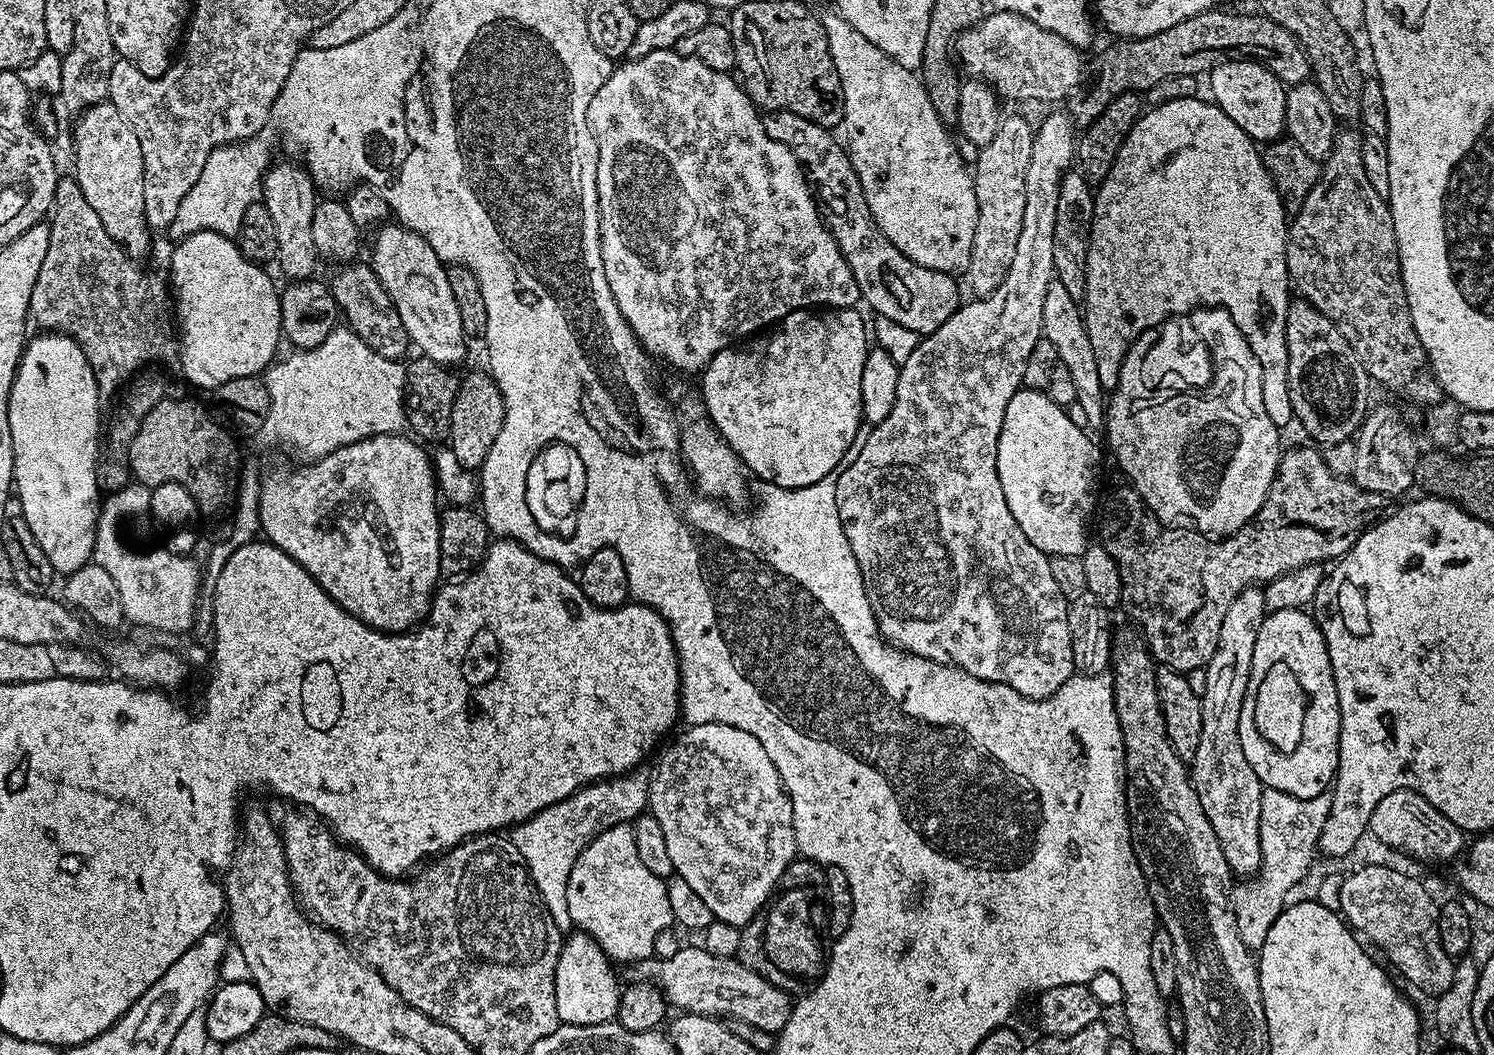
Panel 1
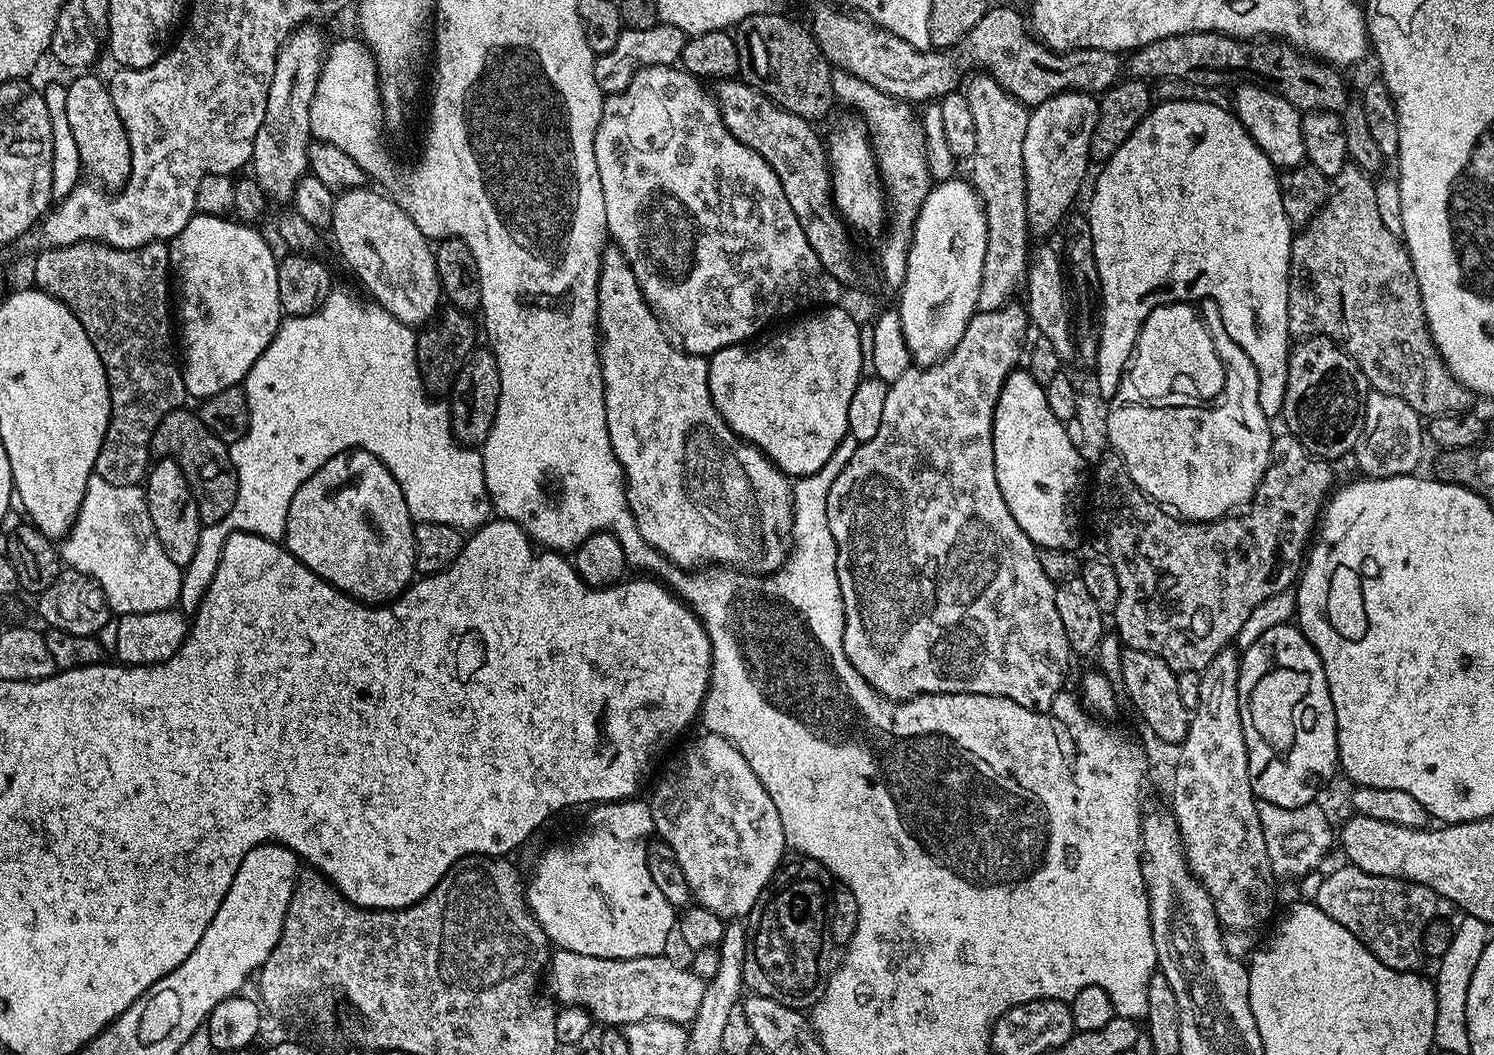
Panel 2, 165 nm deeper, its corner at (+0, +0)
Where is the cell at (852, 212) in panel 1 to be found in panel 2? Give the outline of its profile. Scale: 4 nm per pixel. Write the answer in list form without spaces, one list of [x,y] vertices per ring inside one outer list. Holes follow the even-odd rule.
[[[736,82],[733,86],[728,96],[728,109],[725,107],[722,115],[724,125],[731,130],[732,137],[759,152],[773,168],[822,266],[837,282],[844,282],[852,272],[852,260],[848,257],[848,236],[844,233],[846,224],[833,207],[830,165],[825,145],[812,129],[815,127],[782,107],[772,108],[771,101],[764,93],[749,88],[743,82]]]

